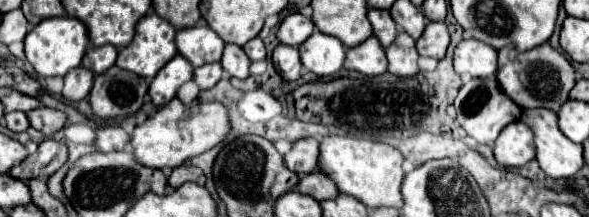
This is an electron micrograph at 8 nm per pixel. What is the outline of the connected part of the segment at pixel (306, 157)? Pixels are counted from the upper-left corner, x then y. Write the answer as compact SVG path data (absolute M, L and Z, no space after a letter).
M299 139L293 143L291 151L283 155L285 165L297 175L311 173L317 167L317 157L319 157L319 143L315 139Z

